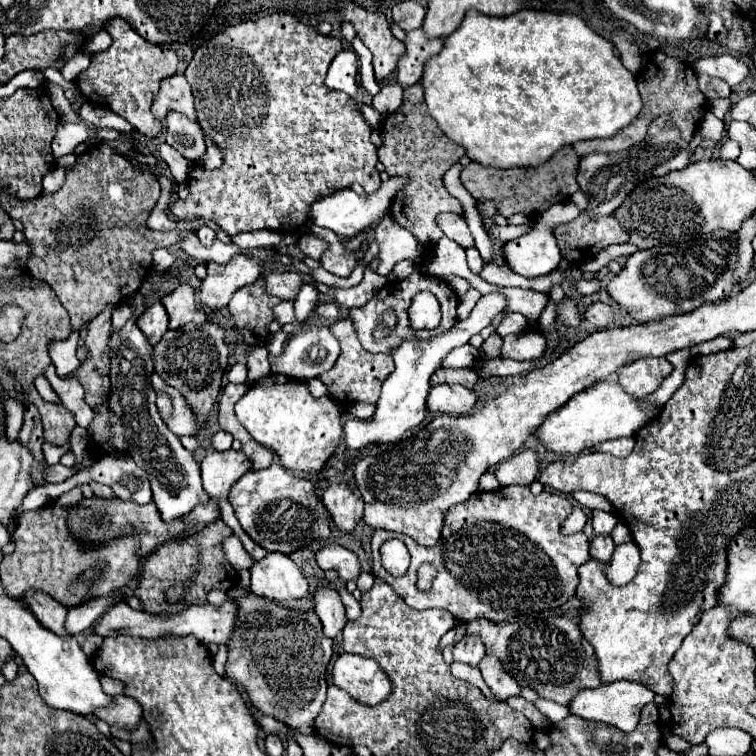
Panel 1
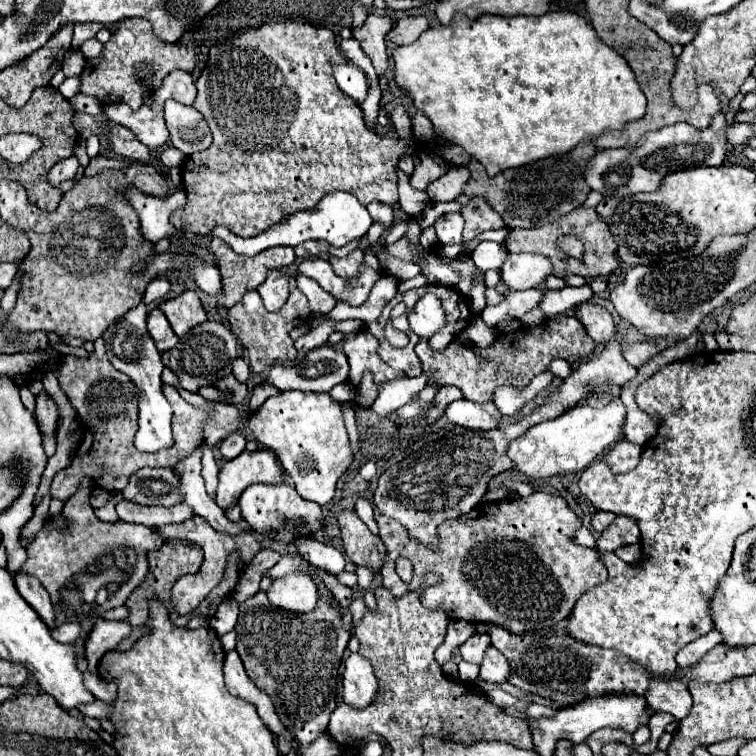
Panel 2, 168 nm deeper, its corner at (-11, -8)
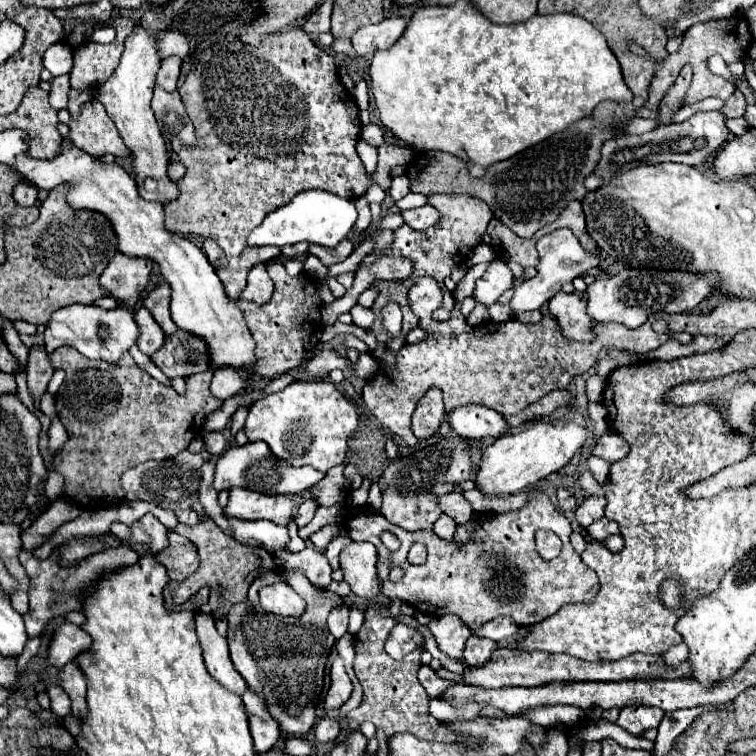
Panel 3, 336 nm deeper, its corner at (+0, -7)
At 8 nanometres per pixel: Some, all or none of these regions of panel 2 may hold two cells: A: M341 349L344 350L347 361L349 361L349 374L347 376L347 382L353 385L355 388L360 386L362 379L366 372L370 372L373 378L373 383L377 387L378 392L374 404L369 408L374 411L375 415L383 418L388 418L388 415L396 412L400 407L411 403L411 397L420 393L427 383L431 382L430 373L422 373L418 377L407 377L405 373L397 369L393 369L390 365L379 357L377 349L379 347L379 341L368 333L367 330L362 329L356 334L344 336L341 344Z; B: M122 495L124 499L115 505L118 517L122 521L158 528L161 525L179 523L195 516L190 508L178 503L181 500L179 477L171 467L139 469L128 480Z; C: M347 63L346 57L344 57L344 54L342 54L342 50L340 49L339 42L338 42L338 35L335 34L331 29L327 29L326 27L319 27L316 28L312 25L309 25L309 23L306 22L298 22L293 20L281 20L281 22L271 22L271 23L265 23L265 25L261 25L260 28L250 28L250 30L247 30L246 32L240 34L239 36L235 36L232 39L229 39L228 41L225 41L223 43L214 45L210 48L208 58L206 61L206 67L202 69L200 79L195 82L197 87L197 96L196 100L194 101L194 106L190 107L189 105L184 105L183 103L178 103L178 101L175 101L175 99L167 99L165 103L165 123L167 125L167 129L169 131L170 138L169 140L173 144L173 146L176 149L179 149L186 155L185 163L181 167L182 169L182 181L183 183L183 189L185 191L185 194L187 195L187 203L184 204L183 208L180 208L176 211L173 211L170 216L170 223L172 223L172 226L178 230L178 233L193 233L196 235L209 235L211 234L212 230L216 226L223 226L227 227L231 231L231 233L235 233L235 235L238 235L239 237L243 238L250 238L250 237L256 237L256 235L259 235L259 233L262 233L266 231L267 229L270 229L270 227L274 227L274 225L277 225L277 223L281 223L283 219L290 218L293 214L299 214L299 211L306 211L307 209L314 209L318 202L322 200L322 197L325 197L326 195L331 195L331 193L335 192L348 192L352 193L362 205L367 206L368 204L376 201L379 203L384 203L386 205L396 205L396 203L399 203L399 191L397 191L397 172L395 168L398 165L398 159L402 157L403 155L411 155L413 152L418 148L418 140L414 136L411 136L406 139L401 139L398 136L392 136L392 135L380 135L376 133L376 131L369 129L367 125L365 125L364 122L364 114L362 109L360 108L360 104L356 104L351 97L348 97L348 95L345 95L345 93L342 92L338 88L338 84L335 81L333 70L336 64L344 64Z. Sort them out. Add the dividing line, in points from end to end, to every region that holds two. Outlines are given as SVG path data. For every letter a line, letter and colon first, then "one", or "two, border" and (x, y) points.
A: two, border (406, 377), (403, 376), (386, 382), (378, 389)
B: two, border (124, 499), (150, 506), (171, 506), (177, 503)
C: two, border (193, 106), (203, 117), (212, 139), (204, 150), (193, 152), (186, 158)

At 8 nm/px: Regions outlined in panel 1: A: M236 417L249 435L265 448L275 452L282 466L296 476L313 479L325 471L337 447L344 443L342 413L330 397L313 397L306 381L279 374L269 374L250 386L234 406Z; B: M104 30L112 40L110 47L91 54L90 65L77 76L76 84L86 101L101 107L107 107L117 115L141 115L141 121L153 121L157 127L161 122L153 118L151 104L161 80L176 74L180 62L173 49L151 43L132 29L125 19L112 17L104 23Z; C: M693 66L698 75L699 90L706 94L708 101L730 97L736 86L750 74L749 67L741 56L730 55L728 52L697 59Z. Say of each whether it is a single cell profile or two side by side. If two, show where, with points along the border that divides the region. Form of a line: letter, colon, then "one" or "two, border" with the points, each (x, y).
A: one
B: one
C: two, border (698, 75), (708, 74), (717, 76), (733, 90)

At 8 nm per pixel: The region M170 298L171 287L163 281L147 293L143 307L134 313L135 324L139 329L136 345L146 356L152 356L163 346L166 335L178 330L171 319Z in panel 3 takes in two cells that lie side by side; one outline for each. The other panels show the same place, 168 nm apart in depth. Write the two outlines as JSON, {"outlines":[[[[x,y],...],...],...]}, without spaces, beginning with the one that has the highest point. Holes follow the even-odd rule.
{"outlines":[[[[163,281],[162,284],[147,293],[147,297],[143,302],[143,307],[149,310],[165,335],[174,334],[178,330],[178,326],[171,319],[170,298],[171,287]]],[[[145,307],[139,308],[134,313],[134,319],[139,329],[136,345],[142,354],[150,357],[159,347],[163,346],[165,332]]]]}

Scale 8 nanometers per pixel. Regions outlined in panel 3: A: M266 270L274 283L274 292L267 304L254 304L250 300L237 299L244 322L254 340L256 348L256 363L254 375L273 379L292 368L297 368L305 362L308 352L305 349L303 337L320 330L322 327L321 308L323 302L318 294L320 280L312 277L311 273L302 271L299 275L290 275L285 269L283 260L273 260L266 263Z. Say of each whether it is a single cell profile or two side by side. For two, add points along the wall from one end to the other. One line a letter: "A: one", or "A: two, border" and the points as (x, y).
A: one

